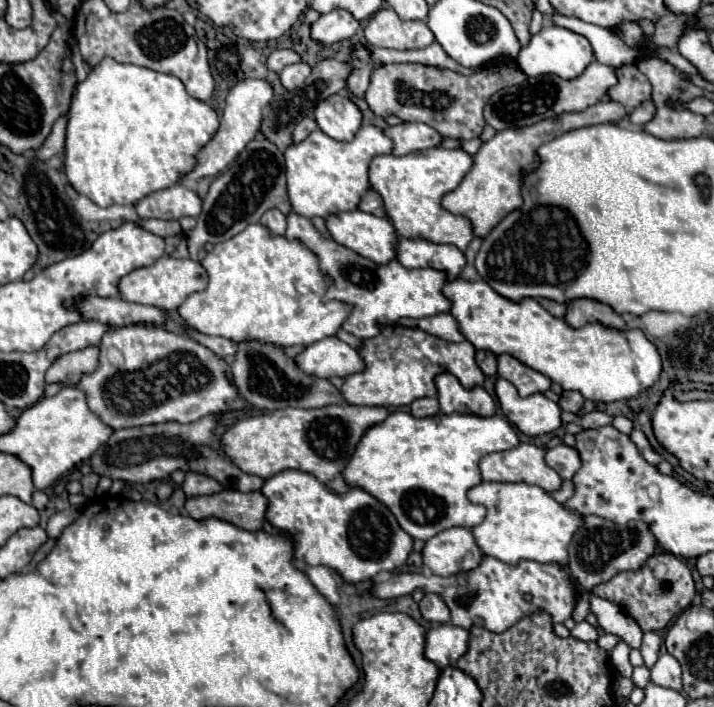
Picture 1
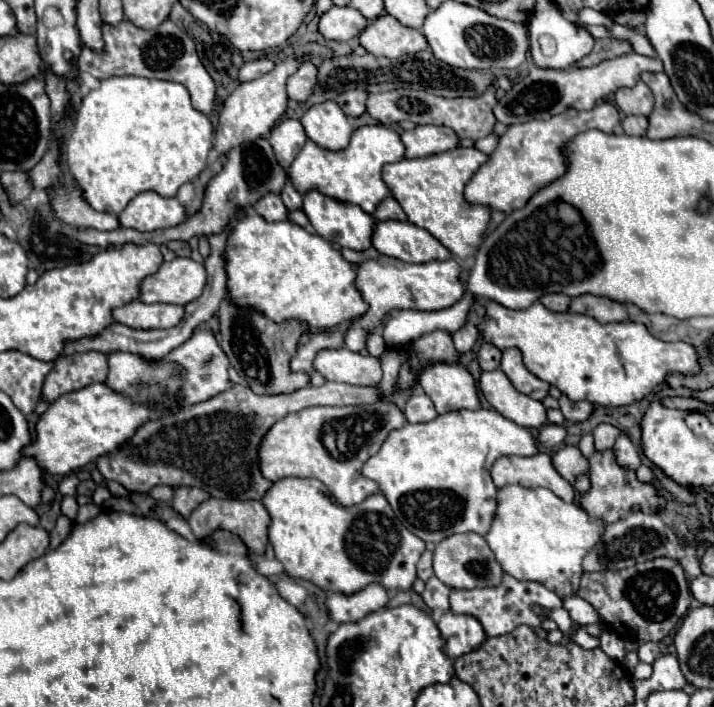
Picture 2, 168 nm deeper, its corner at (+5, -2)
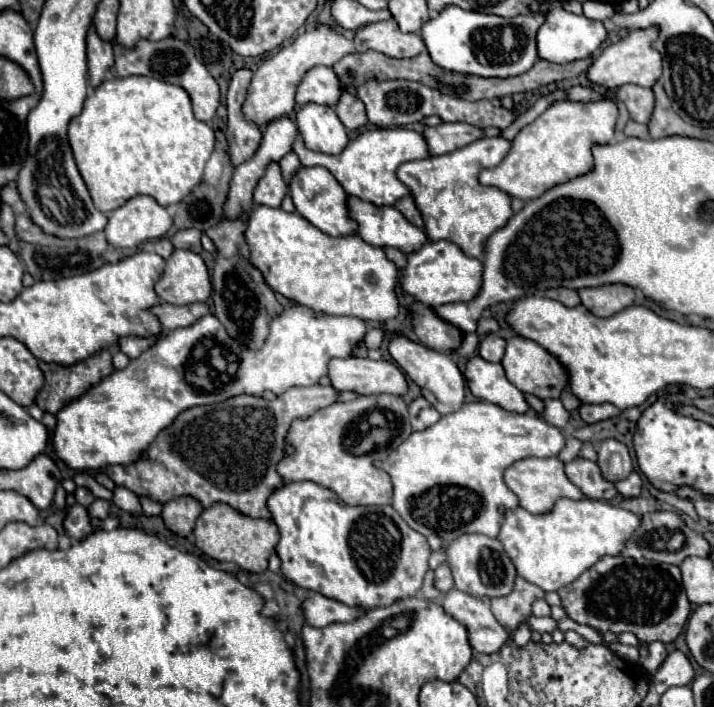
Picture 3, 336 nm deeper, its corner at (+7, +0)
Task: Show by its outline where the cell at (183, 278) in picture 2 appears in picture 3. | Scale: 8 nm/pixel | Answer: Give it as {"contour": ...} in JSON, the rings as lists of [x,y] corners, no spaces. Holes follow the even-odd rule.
{"contour":[[[175,250],[165,266],[165,272],[161,280],[155,284],[155,292],[159,300],[169,304],[193,304],[193,302],[205,302],[211,294],[211,280],[207,266],[203,258],[191,250]]]}

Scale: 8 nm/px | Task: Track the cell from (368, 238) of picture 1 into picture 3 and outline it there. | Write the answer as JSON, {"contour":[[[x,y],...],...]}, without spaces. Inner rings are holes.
{"contour":[[[321,166],[299,168],[299,172],[293,176],[293,180],[289,184],[289,190],[291,190],[291,198],[293,198],[293,204],[295,204],[297,212],[305,220],[315,224],[321,232],[327,232],[329,236],[357,234],[359,226],[355,224],[355,220],[347,212],[347,194],[329,170],[325,170]]]}

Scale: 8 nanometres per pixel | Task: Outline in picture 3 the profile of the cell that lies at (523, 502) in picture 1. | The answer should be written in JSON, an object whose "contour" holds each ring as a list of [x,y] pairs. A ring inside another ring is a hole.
{"contour":[[[559,498],[545,514],[531,514],[517,506],[505,512],[499,532],[503,550],[515,564],[521,578],[537,584],[545,592],[559,590],[577,580],[601,556],[617,556],[631,532],[639,526],[639,516],[603,500]]]}

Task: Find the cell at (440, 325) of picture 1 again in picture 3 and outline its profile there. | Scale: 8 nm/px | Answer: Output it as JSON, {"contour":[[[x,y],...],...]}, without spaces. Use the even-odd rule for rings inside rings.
{"contour":[[[481,318],[479,324],[477,324],[477,336],[479,338],[483,338],[483,336],[487,336],[491,332],[497,332],[497,330],[499,330],[499,324],[497,324],[495,318]]]}

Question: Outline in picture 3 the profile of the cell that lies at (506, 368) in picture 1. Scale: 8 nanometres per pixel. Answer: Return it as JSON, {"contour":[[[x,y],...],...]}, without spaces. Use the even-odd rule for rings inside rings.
{"contour":[[[513,336],[511,340],[507,340],[507,348],[505,348],[505,356],[501,364],[511,384],[515,384],[521,392],[533,394],[541,400],[559,398],[561,390],[567,386],[567,370],[533,340],[525,340],[521,336]]]}

